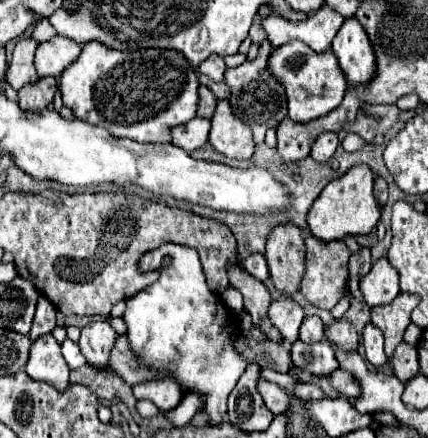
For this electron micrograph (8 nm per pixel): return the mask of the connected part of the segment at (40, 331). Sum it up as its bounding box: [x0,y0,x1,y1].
[29,296,57,340]

